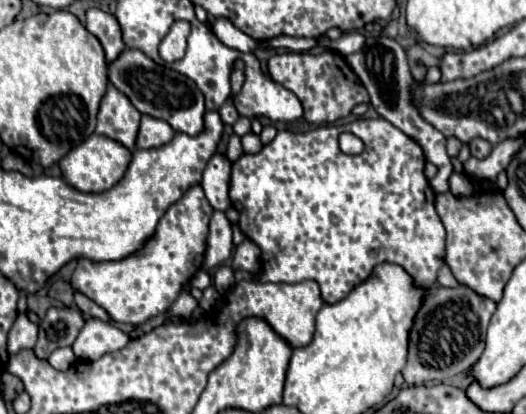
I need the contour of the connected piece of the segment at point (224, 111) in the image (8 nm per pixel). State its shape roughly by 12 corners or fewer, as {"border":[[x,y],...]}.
{"border":[[234,96],[220,106],[224,124],[234,124],[238,112],[234,106]]}

